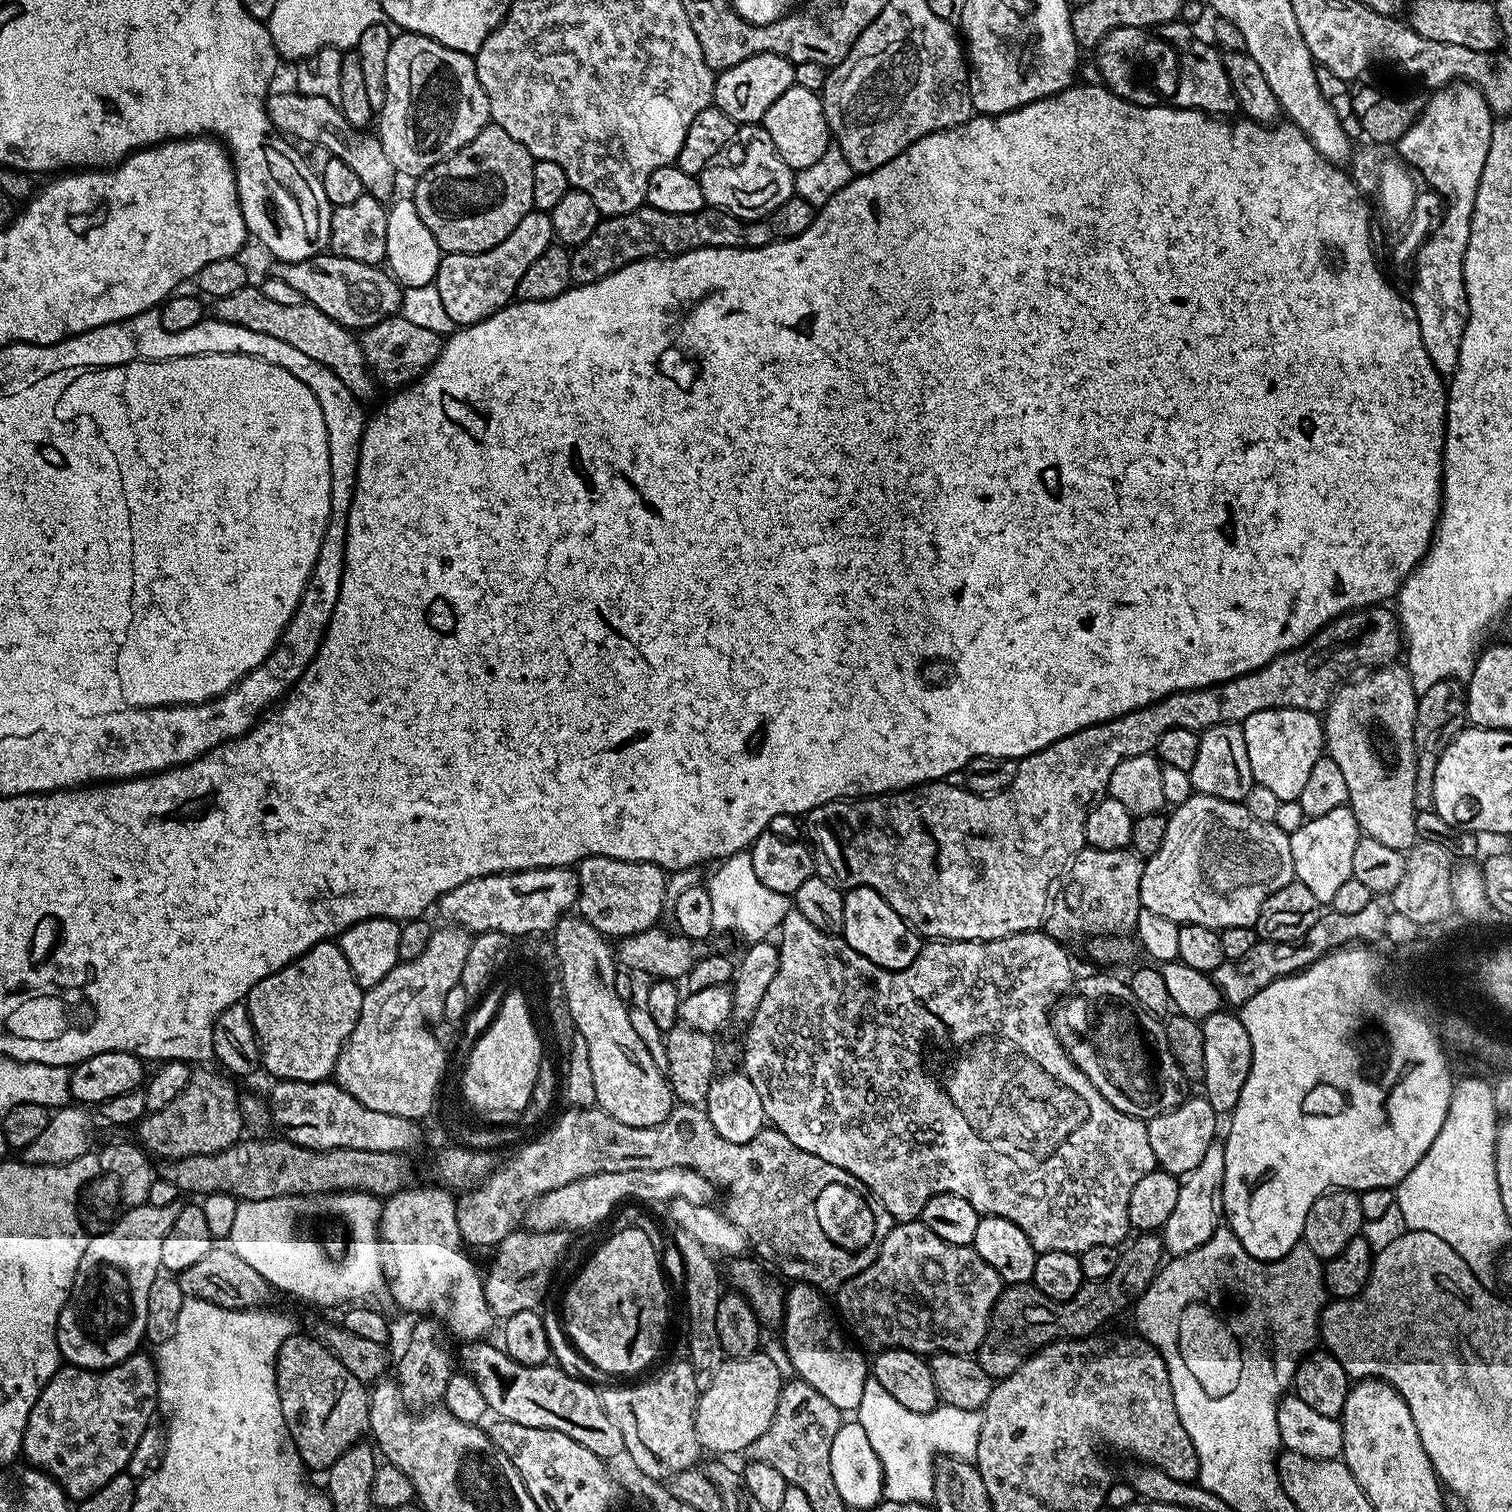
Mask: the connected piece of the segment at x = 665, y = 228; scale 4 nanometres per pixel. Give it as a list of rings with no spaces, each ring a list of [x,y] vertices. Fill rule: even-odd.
[[[795,194],[786,202],[782,202],[782,206],[771,216],[759,220],[743,220],[734,214],[723,212],[721,208],[711,206],[705,206],[694,214],[666,214],[666,210],[641,206],[629,212],[623,212],[621,216],[601,219],[600,224],[594,226],[594,234],[590,234],[586,242],[575,245],[571,249],[570,278],[573,285],[598,282],[598,278],[606,278],[606,274],[618,270],[622,264],[629,264],[635,260],[649,260],[651,256],[677,256],[699,248],[761,248],[774,243],[775,240],[794,238],[802,234],[802,230],[810,230],[816,214],[817,209],[814,205]]]

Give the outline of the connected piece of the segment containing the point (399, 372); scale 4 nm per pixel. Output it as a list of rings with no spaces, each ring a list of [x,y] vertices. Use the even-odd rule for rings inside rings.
[[[402,314],[387,316],[382,322],[363,329],[359,337],[360,348],[368,363],[377,385],[384,384],[391,390],[399,390],[419,380],[428,367],[440,357],[442,338],[434,330],[425,330],[422,326],[410,322]]]

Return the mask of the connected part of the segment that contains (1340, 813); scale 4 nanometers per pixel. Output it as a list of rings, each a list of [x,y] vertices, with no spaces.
[[[1347,806],[1330,810],[1330,814],[1305,819],[1303,826],[1291,833],[1290,854],[1294,858],[1295,879],[1302,886],[1307,886],[1321,905],[1331,905],[1342,882],[1352,879],[1354,846],[1358,846],[1361,835],[1358,822]]]

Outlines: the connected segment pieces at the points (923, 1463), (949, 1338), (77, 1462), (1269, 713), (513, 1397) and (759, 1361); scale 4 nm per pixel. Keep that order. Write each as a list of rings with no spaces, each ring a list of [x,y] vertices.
[[[869,1378],[854,1416],[862,1430],[866,1430],[866,1438],[870,1438],[874,1454],[878,1454],[884,1475],[885,1500],[927,1504],[934,1494],[932,1470],[938,1457],[969,1462],[976,1459],[978,1435],[981,1434],[979,1411],[962,1410],[943,1403],[931,1412],[906,1410],[902,1402],[897,1402],[882,1390],[882,1382]]]
[[[915,1219],[897,1223],[892,1227],[878,1250],[878,1258],[874,1258],[874,1262],[866,1266],[866,1270],[851,1276],[835,1293],[834,1299],[840,1307],[839,1319],[843,1327],[851,1333],[855,1343],[865,1349],[901,1348],[921,1354],[975,1354],[980,1351],[980,1343],[988,1329],[992,1307],[1001,1291],[1000,1275],[990,1266],[986,1266],[986,1262],[982,1262],[975,1248],[946,1242],[938,1238],[934,1230]]]
[[[133,1354],[127,1356],[123,1362],[115,1364],[113,1368],[93,1370],[91,1368],[74,1368],[71,1366],[61,1367],[60,1371],[52,1375],[50,1382],[42,1390],[40,1397],[36,1399],[34,1406],[28,1411],[28,1421],[26,1422],[26,1430],[24,1431],[24,1446],[22,1449],[23,1459],[28,1459],[25,1461],[31,1467],[39,1468],[51,1480],[58,1482],[58,1486],[64,1491],[69,1501],[79,1502],[90,1498],[90,1494],[94,1494],[94,1490],[102,1490],[102,1486],[106,1486],[106,1482],[110,1482],[110,1478],[114,1478],[118,1473],[125,1471],[130,1458],[134,1454],[134,1446],[138,1446],[138,1438],[142,1438],[142,1434],[153,1423],[152,1415],[158,1412],[158,1376],[153,1357],[151,1355],[140,1355]]]
[[[1275,708],[1250,714],[1242,727],[1246,738],[1246,754],[1250,754],[1253,781],[1278,794],[1280,801],[1299,800],[1310,769],[1326,748],[1321,717],[1306,710]]]
[[[488,1342],[461,1343],[458,1360],[464,1363],[461,1364],[463,1371],[471,1376],[478,1390],[482,1390],[482,1398],[486,1398],[489,1413],[522,1426],[558,1430],[574,1438],[574,1442],[582,1442],[586,1450],[598,1454],[605,1462],[611,1461],[611,1456],[624,1452],[622,1434],[618,1434],[618,1426],[606,1418],[600,1393],[593,1385],[576,1379],[552,1362],[533,1368],[522,1366],[511,1360],[503,1347],[496,1345],[495,1348],[492,1344],[484,1343]]]
[[[757,1350],[751,1356],[724,1359],[711,1382],[703,1385],[696,1402],[694,1430],[701,1449],[705,1453],[712,1452],[708,1454],[751,1449],[753,1442],[766,1434],[774,1410],[778,1410],[778,1398],[785,1383],[785,1377],[780,1377],[779,1366],[764,1350]]]

